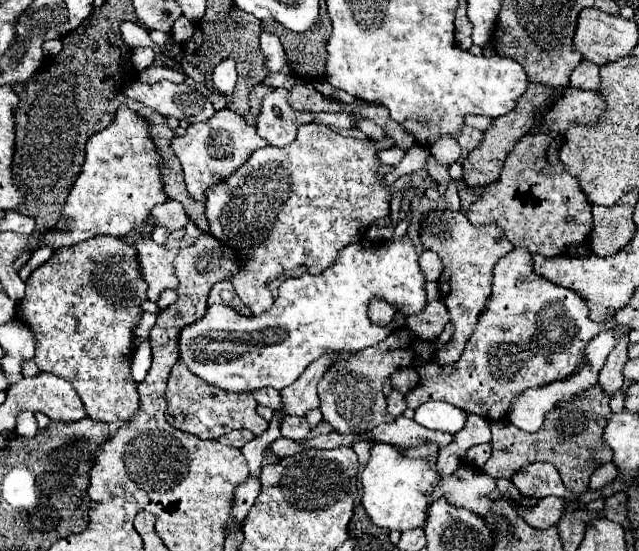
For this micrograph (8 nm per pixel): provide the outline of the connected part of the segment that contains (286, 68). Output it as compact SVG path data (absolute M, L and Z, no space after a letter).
M261 33L259 37L261 41L261 49L263 49L263 55L265 55L265 73L275 73L275 71L281 71L281 73L287 73L287 75L293 75L293 69L291 69L291 61L287 61L287 55L283 51L283 45L279 41L277 35L269 35L269 33Z

